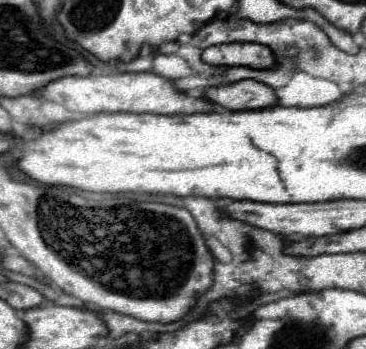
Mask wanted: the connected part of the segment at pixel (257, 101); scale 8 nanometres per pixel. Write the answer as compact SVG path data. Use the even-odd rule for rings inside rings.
M241 80L225 86L205 88L203 98L227 110L257 110L275 104L273 90L255 80Z

